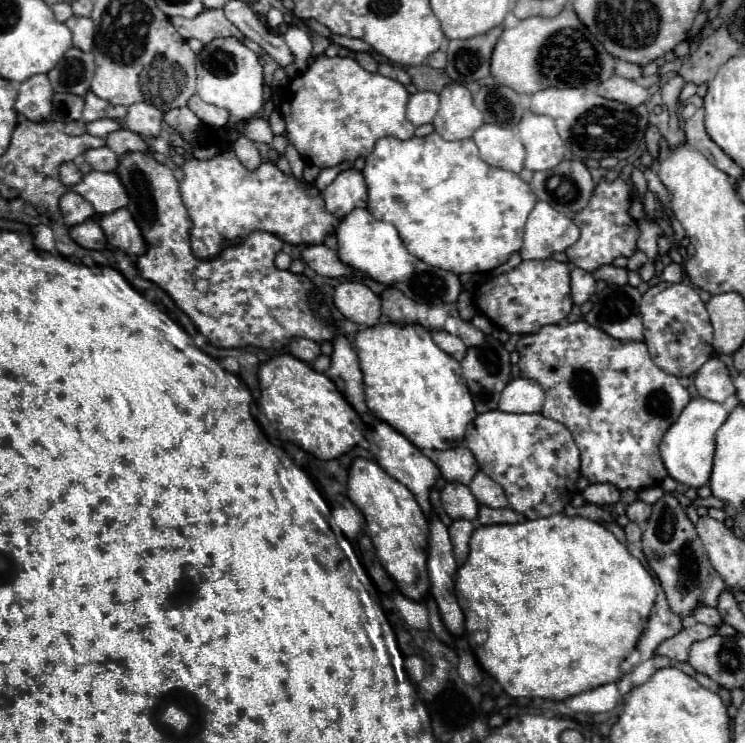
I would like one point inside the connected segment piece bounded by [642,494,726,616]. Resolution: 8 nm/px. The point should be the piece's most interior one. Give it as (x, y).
(675, 553)

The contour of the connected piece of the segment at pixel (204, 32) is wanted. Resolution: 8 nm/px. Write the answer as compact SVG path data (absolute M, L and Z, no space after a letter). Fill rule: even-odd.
M222 8L206 10L196 18L174 16L174 18L170 18L170 22L180 32L180 36L186 38L186 40L198 38L204 44L208 44L208 42L212 42L214 38L220 38L220 36L234 36L238 40L244 40L242 32L224 16Z

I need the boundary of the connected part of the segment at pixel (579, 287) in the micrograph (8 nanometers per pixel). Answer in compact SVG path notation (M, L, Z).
M572 268L570 273L570 295L574 304L584 304L590 300L590 296L596 290L596 280L590 272L584 272L582 268Z

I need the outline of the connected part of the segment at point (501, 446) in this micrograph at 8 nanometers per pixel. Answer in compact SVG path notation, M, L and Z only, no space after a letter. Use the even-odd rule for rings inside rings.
M500 410L478 414L476 420L468 424L462 444L474 454L480 470L504 488L510 508L530 520L562 512L578 492L576 482L580 478L580 452L576 448L576 442L564 424L544 418L542 414L508 414Z

